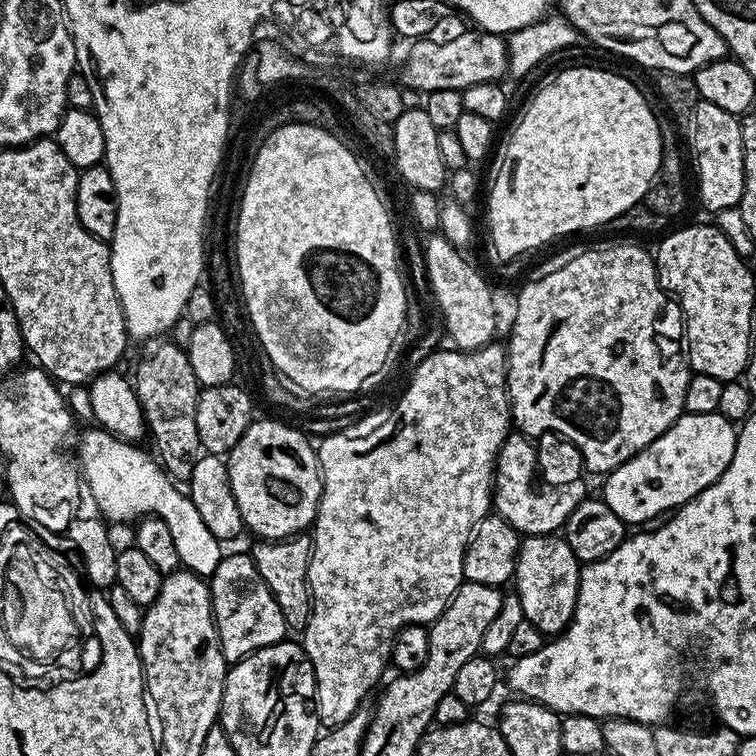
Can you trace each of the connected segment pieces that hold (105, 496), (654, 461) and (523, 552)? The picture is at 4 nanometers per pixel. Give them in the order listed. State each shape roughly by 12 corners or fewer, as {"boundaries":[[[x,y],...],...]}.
{"boundaries":[[[92,426],[78,467],[113,525],[159,516],[181,565],[222,555],[192,497],[140,447]],[[682,414],[607,473],[628,526],[671,513],[730,466],[737,429]],[[563,535],[524,536],[514,592],[525,620],[563,632],[581,567]]]}

